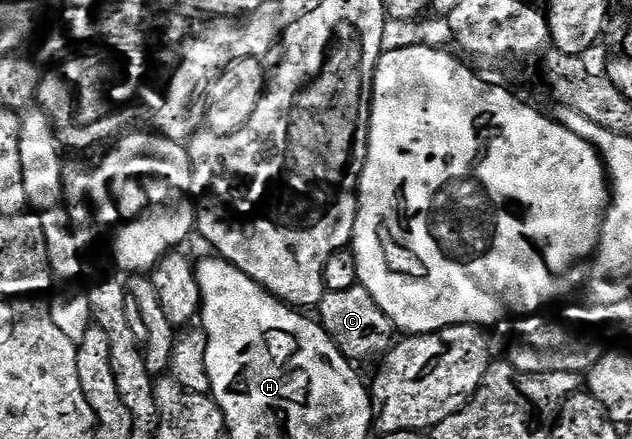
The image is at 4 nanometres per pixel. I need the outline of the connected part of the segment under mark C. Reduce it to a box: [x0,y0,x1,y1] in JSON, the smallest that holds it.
[319,283,395,363]

